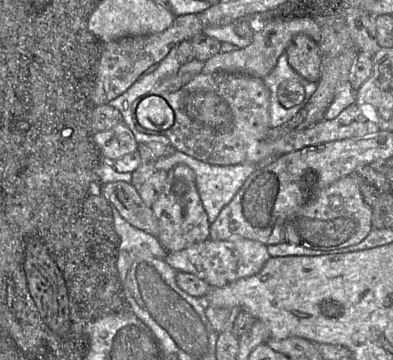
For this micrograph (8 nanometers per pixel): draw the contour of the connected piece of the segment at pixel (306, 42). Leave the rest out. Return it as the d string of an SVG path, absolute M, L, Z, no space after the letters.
M306 34L295 35L284 52L289 65L305 79L318 82L321 76L319 45Z

